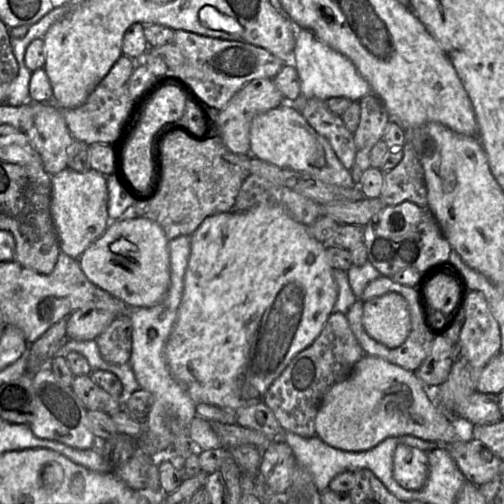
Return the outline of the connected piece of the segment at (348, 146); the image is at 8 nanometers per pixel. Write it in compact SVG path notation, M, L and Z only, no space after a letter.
M318 98L305 101L300 112L309 125L328 140L343 166L352 169L356 155L354 134L346 128L341 117L328 109L325 100Z

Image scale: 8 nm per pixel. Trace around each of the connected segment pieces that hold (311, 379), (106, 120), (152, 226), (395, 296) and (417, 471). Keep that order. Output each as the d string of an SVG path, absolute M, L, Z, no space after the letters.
M333 311L313 343L296 354L272 382L262 402L273 412L283 431L312 437L315 435L315 417L324 394L333 384L346 378L363 355L346 315Z
M123 54L95 87L84 104L73 109L61 109L67 127L75 140L83 141L88 145L93 143L110 144L117 137L120 124L132 100L128 94L128 80L136 64L136 61Z
M144 217L111 221L104 234L79 257L79 264L94 285L129 308L159 304L170 286L169 239L158 223Z
M388 292L363 302L362 324L367 334L393 349L402 345L411 330L408 303L396 292Z
M398 444L393 454L393 478L406 490L420 490L428 477L428 458L424 451Z

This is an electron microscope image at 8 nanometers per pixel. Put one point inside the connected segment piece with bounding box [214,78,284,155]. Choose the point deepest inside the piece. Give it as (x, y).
(258, 96)

